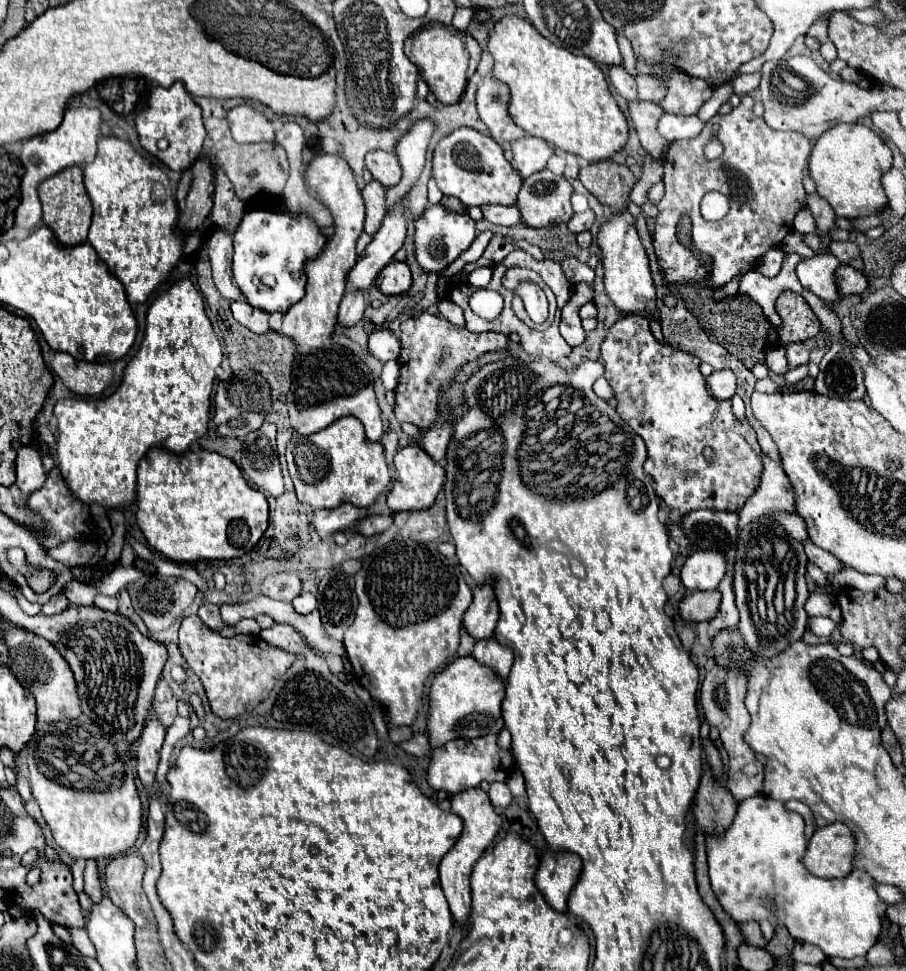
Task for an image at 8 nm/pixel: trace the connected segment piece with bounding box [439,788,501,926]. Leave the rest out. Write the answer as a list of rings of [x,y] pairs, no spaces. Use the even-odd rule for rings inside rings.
[[[471,788],[467,792],[459,792],[451,798],[451,810],[463,818],[463,832],[457,840],[457,844],[443,856],[439,864],[439,876],[441,876],[441,888],[445,892],[445,898],[449,902],[449,910],[453,916],[453,924],[465,926],[471,914],[471,890],[469,890],[469,876],[473,864],[479,860],[479,856],[485,852],[485,848],[493,842],[495,834],[501,828],[501,818],[495,814],[489,796],[481,792],[481,788]]]

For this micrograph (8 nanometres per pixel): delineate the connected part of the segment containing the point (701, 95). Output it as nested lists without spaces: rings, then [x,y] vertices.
[[[679,72],[675,76],[663,78],[665,84],[669,86],[667,98],[661,102],[665,112],[675,112],[675,114],[697,114],[701,104],[711,98],[713,88],[699,80],[691,78],[685,72]]]

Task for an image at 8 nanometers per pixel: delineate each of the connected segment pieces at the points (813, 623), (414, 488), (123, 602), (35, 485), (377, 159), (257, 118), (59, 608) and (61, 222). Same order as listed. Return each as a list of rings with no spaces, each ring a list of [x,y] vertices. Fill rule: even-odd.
[[[813,616],[809,618],[809,630],[817,636],[831,636],[831,632],[837,628],[837,624],[827,616]]]
[[[407,444],[405,448],[397,450],[395,454],[395,468],[397,468],[397,478],[395,478],[393,488],[387,494],[389,510],[395,514],[403,510],[429,508],[435,502],[435,496],[439,494],[439,490],[443,488],[443,482],[445,482],[443,466],[431,460],[431,456],[427,456],[427,452],[423,452],[419,444]]]
[[[125,588],[117,592],[117,600],[118,613],[121,614],[121,616],[127,616],[127,620],[135,622],[135,624],[137,624],[137,628],[139,628],[139,631],[143,635],[151,638],[151,634],[147,632],[147,628],[145,628],[143,620],[141,620],[141,618],[135,614],[135,610],[133,610],[133,604],[131,604],[131,598],[129,598],[129,594],[127,594],[127,590],[125,590]]]
[[[23,446],[17,450],[15,470],[17,470],[17,482],[15,484],[19,486],[23,496],[33,494],[45,482],[45,470],[41,466],[41,456],[35,448]]]
[[[371,150],[365,156],[367,168],[373,174],[377,182],[381,182],[385,188],[391,188],[399,184],[401,180],[401,164],[393,152],[383,152],[383,150]]]
[[[239,104],[227,114],[227,122],[231,126],[233,138],[241,144],[253,144],[253,142],[273,142],[275,140],[275,128],[265,118],[261,110],[257,110],[251,104]]]
[[[63,594],[53,596],[47,604],[43,604],[43,614],[59,614],[69,606],[69,600]]]
[[[65,168],[59,174],[47,178],[39,186],[39,198],[43,204],[43,222],[49,226],[61,244],[83,244],[87,242],[87,230],[91,224],[91,200],[83,186],[81,168]]]

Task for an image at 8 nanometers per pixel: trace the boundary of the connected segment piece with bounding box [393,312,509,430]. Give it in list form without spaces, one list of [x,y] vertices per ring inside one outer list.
[[[421,312],[415,318],[409,318],[401,322],[401,384],[395,390],[395,418],[399,422],[411,422],[419,426],[421,430],[429,430],[437,418],[439,418],[439,394],[447,390],[453,382],[453,376],[457,370],[477,360],[483,354],[489,352],[507,352],[509,350],[509,338],[499,332],[483,332],[475,334],[467,328],[451,328],[451,324],[439,316],[433,316],[429,312]]]

